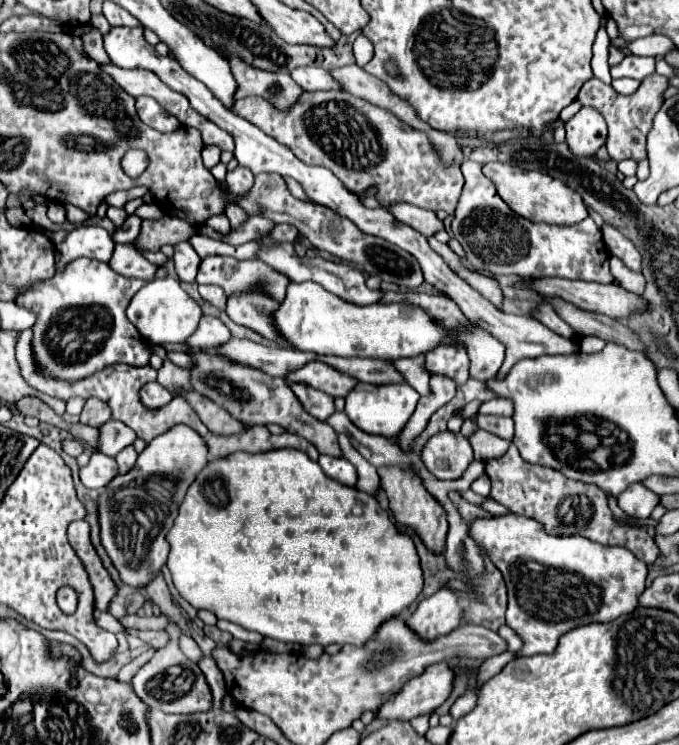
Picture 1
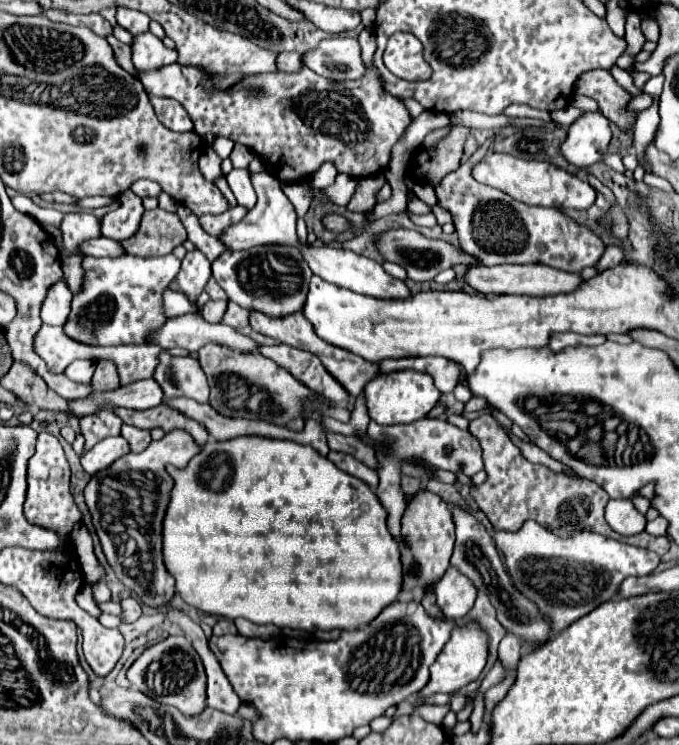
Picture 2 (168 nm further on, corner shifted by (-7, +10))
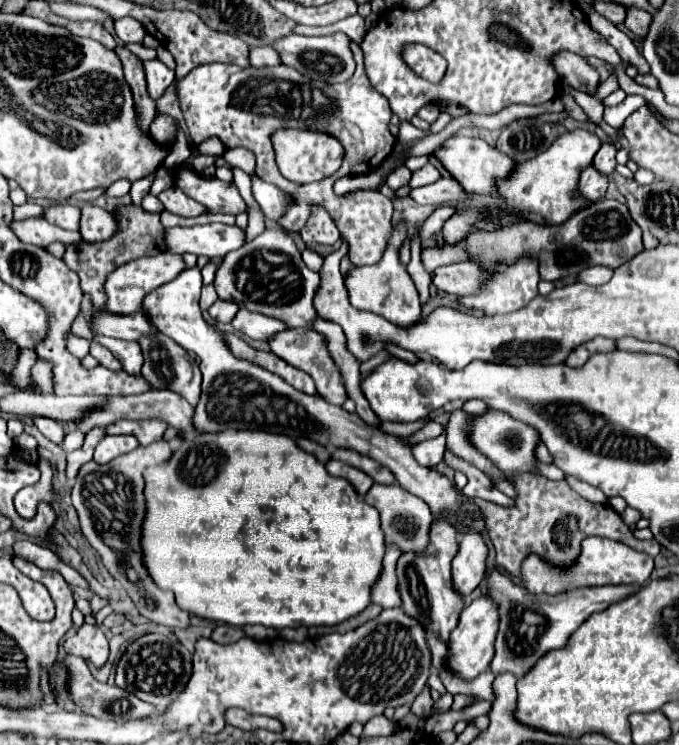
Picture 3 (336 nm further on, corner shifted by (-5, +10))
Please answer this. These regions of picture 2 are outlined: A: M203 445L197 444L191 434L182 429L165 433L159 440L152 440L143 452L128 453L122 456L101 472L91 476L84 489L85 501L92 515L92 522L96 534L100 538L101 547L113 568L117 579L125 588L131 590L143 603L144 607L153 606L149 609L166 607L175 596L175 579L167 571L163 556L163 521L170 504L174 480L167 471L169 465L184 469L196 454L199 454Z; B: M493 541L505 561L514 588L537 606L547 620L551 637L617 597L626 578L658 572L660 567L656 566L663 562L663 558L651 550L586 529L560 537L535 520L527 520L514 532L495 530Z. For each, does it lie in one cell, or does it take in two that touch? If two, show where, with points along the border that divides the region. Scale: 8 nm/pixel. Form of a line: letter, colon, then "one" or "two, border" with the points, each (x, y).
A: one
B: one

